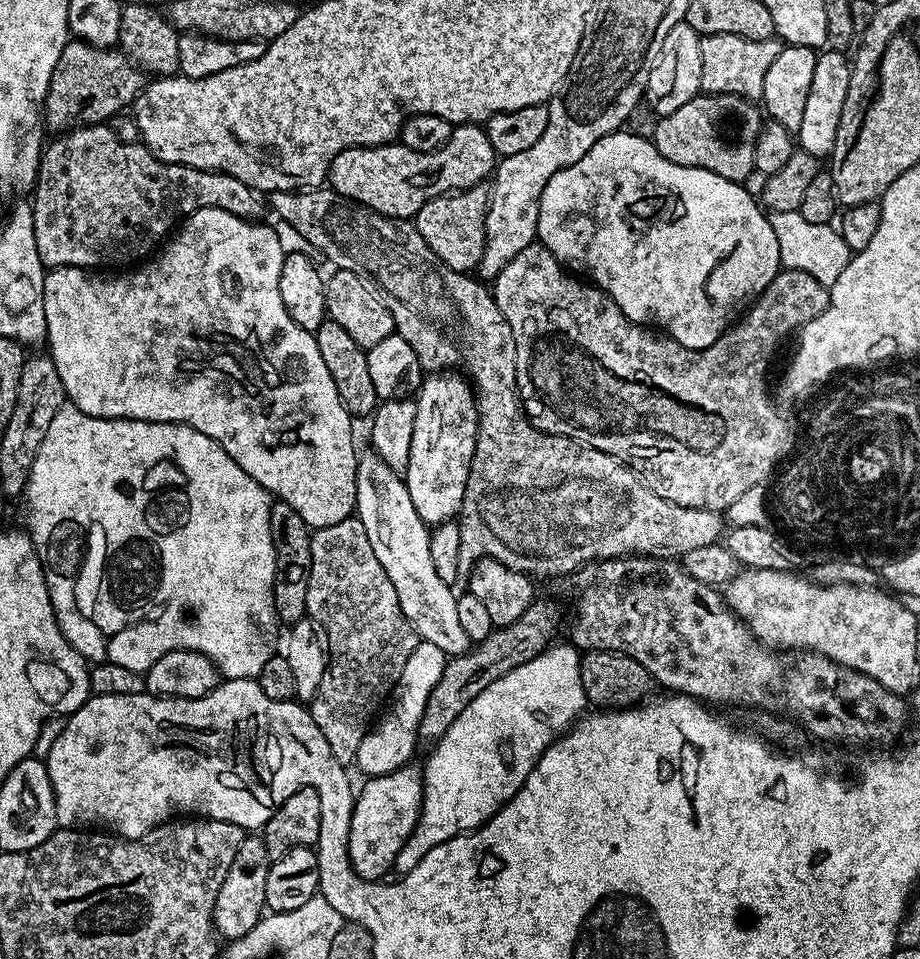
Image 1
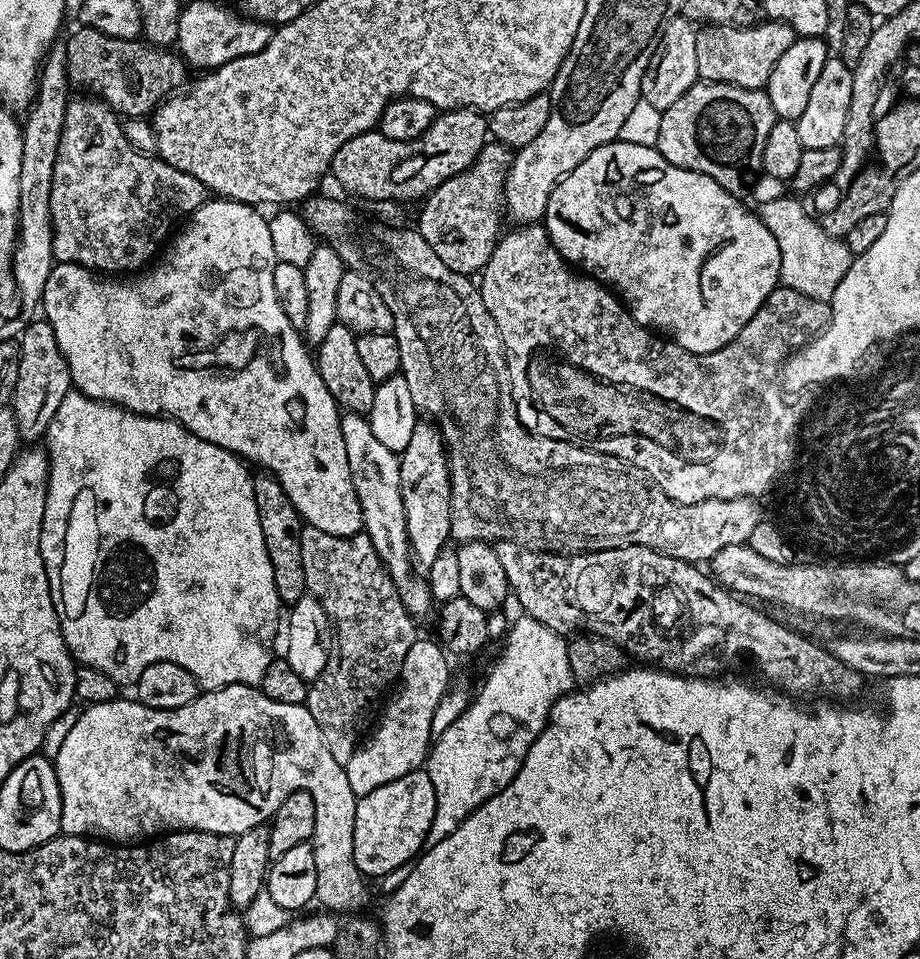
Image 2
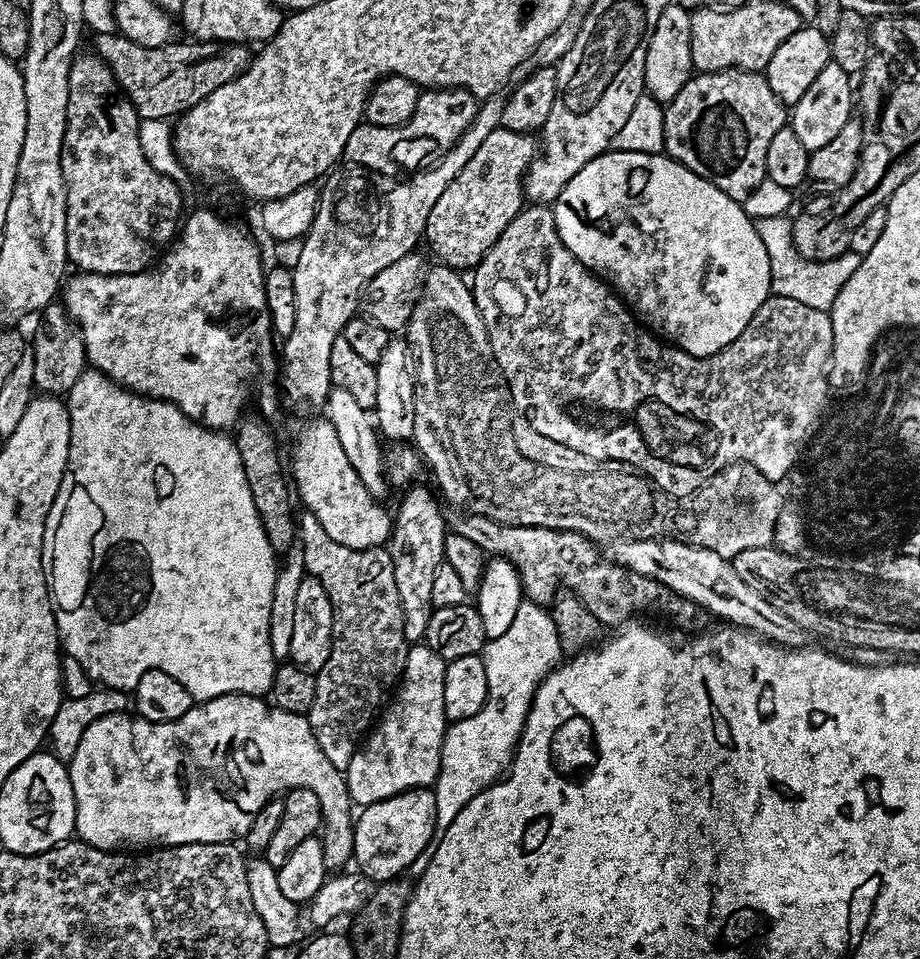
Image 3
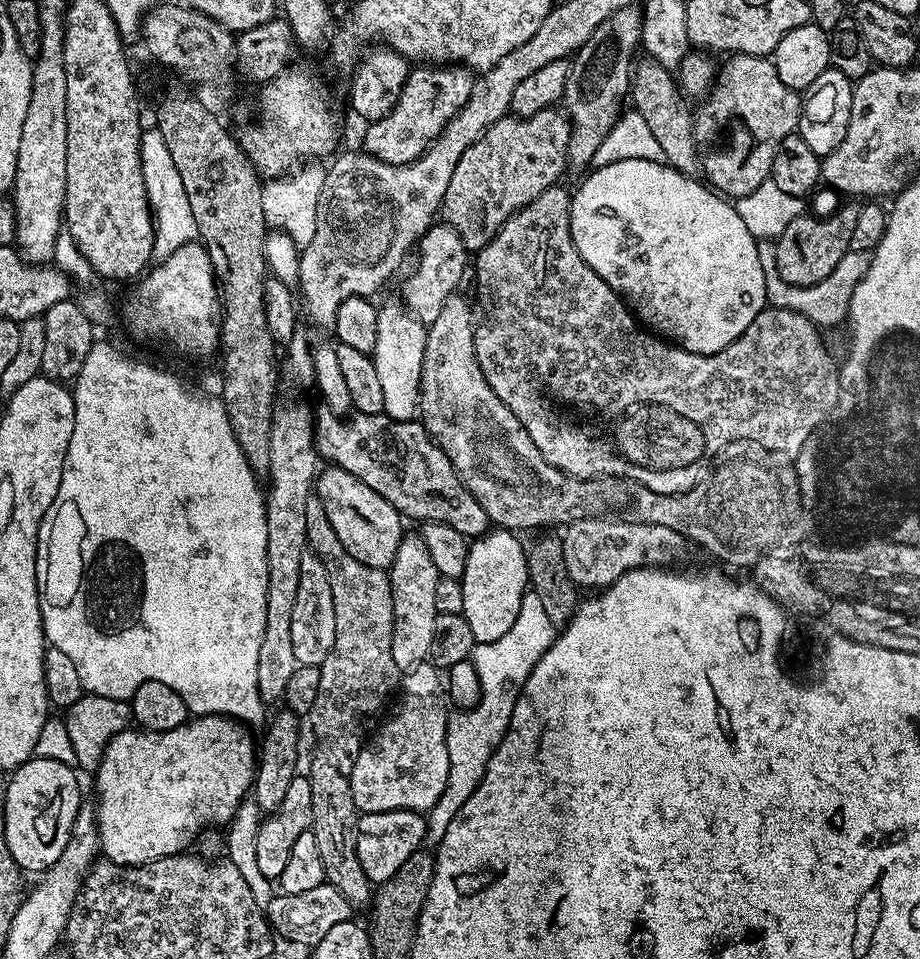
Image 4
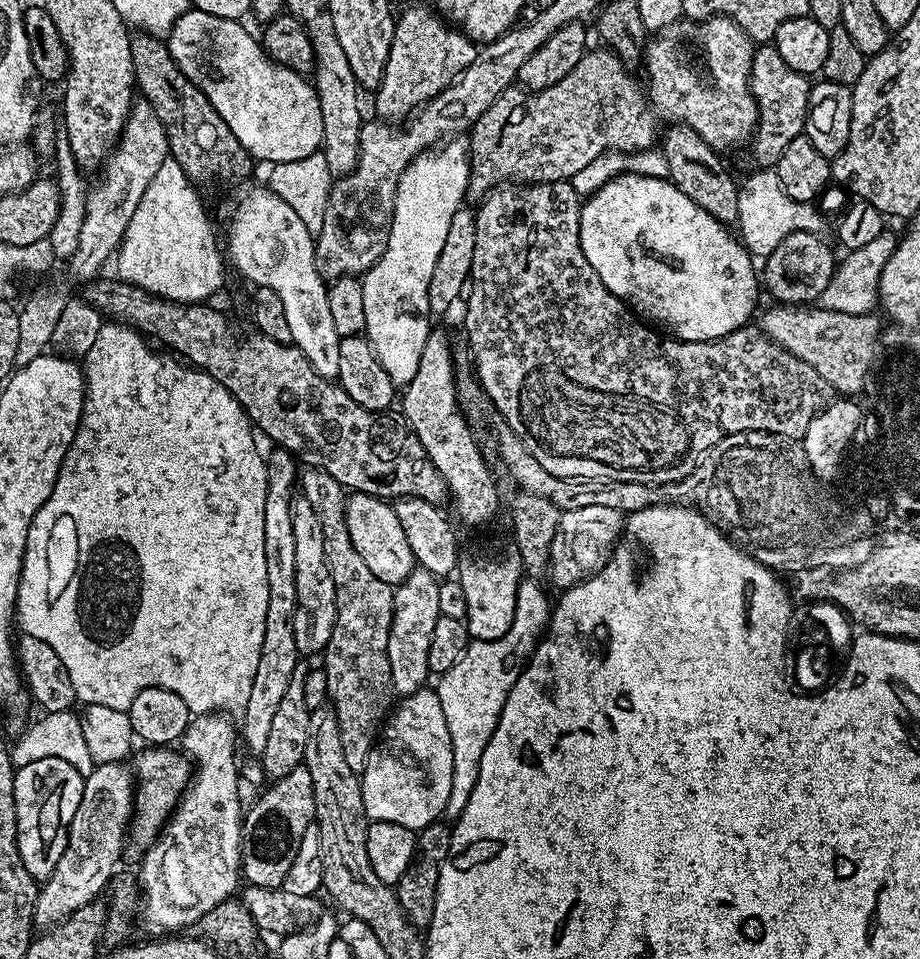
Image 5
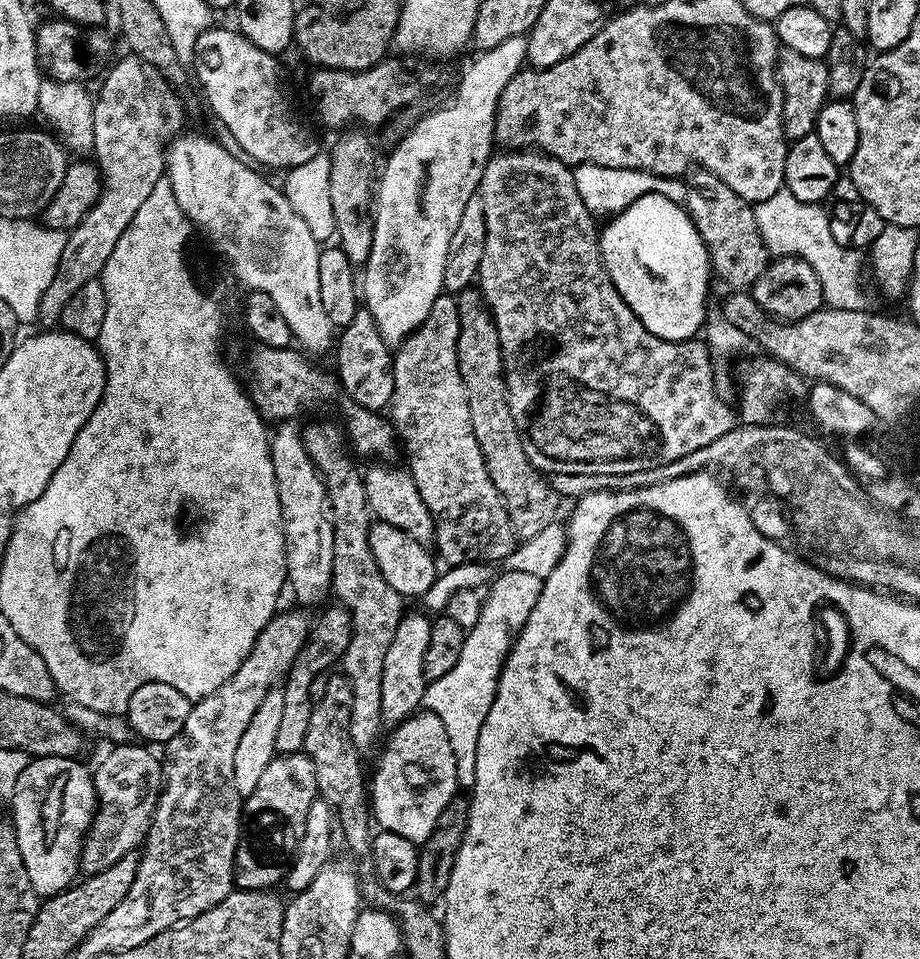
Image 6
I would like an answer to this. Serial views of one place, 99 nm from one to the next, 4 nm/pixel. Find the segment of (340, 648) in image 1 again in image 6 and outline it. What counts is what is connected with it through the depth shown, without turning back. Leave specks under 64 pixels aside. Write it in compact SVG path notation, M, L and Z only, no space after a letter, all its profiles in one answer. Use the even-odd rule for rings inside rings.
M332 424L303 425L302 435L314 466L324 477L332 511L334 566L331 595L340 599L337 600L339 607L344 608L352 619L352 637L342 659L343 676L353 691L350 738L357 750L365 750L375 742L382 729L382 662L386 662L386 650L390 650L394 630L398 630L398 622L405 615L406 608L398 590L394 590L387 576L378 570L378 562L374 562L374 554L370 550L374 517L368 507L364 478L361 469L352 465L353 457L346 451L345 437L337 425L336 428Z

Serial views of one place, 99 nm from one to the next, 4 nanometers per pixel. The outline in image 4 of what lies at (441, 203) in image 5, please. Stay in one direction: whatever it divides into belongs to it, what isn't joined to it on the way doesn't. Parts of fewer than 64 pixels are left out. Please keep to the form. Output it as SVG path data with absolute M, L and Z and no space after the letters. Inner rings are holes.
M403 303L388 304L378 311L378 342L370 353L382 385L383 415L391 420L416 420L420 411L420 379L428 329Z

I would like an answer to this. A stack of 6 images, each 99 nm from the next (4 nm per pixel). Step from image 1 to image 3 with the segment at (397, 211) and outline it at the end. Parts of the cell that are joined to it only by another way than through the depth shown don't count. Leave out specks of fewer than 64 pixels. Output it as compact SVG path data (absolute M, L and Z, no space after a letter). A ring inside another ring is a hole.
M433 88L421 91L414 114L400 127L387 128L361 122L354 134L346 138L343 159L357 164L352 165L357 169L369 168L380 176L399 177L401 174L430 168L459 142L461 134L474 122L477 107L477 97L464 88Z

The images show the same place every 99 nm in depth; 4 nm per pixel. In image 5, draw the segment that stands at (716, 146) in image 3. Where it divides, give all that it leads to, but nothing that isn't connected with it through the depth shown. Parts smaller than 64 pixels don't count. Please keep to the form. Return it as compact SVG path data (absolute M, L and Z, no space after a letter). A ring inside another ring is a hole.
M764 42L752 53L752 69L748 79L756 106L760 109L758 127L751 141L750 149L756 155L761 169L771 169L782 158L782 150L794 142L794 138L804 135L804 123L808 117L808 103L812 93L809 77L798 70L790 70L778 54L775 43Z

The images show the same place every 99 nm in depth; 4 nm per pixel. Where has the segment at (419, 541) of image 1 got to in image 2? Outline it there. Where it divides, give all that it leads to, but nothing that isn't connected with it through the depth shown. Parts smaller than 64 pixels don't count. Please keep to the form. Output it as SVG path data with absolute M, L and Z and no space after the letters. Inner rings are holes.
M344 412L340 417L342 438L346 438L346 462L350 462L350 478L354 482L354 494L360 499L364 519L363 531L374 542L374 550L388 567L388 573L396 583L406 610L414 618L421 618L434 608L434 601L428 589L427 579L415 576L412 547L406 534L406 506L402 502L402 474L400 458L388 447L382 446L370 430L367 415L359 412Z

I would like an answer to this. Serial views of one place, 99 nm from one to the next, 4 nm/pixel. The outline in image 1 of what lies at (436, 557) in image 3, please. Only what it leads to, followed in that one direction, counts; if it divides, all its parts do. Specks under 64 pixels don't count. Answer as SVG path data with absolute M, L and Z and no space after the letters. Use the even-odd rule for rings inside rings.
M448 370L443 374L429 375L420 385L415 401L414 438L410 438L410 462L406 473L410 502L414 502L414 510L418 510L425 524L447 524L462 506L466 478L470 474L472 455L476 449L476 393L463 375Z

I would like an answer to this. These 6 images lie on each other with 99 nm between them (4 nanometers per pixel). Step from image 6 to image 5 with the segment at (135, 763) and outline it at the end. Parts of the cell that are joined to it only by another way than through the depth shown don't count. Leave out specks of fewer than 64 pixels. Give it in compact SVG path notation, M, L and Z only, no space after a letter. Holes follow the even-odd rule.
M127 763L98 764L91 774L84 777L82 802L78 810L74 810L74 818L68 827L66 850L62 850L62 858L58 858L58 866L49 874L48 879L39 885L36 893L35 923L41 929L47 930L53 924L61 924L70 914L74 914L82 906L93 903L96 896L108 883L113 883L112 875L120 864L120 855L126 848L126 837L130 832L132 814L134 811L134 772Z

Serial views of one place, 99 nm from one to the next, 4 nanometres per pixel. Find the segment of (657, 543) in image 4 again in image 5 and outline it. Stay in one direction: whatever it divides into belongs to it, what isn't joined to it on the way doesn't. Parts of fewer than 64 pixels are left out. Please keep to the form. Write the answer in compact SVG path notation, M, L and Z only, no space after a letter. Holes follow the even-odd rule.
M582 504L579 508L567 509L558 522L558 530L554 534L554 542L548 559L547 575L552 576L560 590L581 584L589 576L593 576L613 554L624 531L625 513L614 510L610 506L594 506Z

